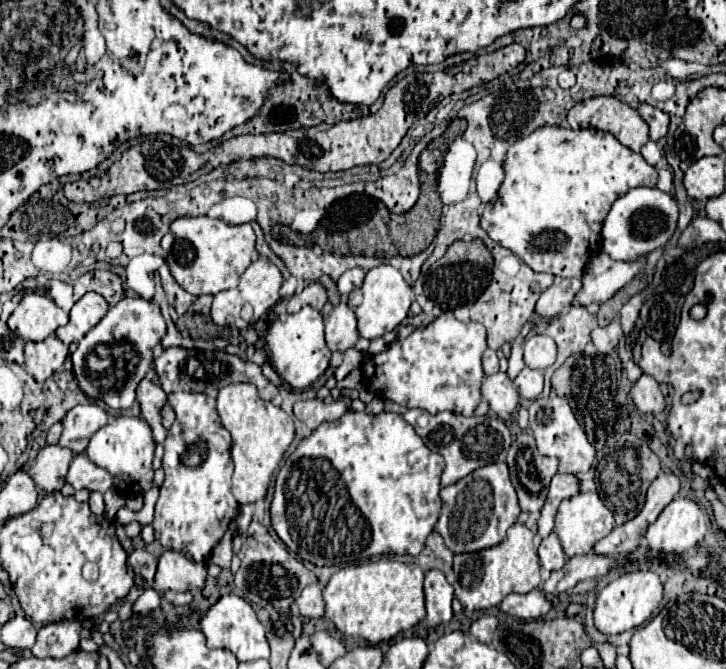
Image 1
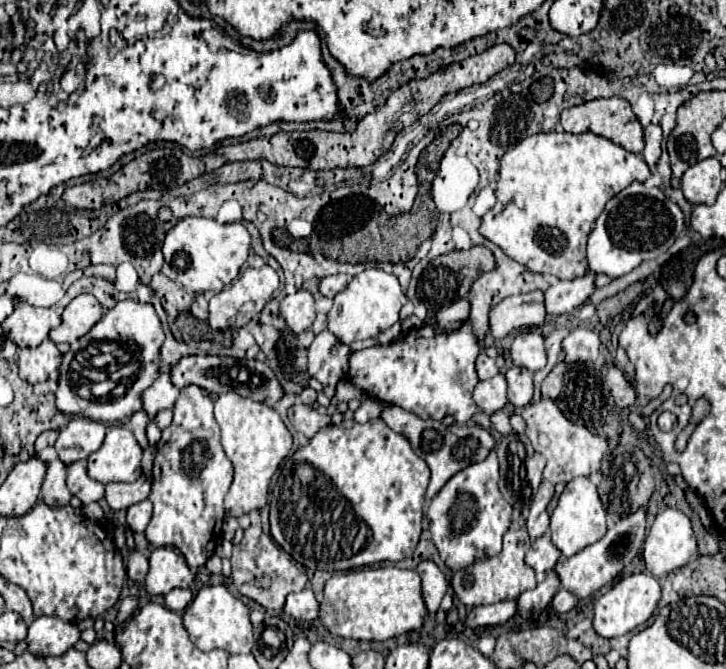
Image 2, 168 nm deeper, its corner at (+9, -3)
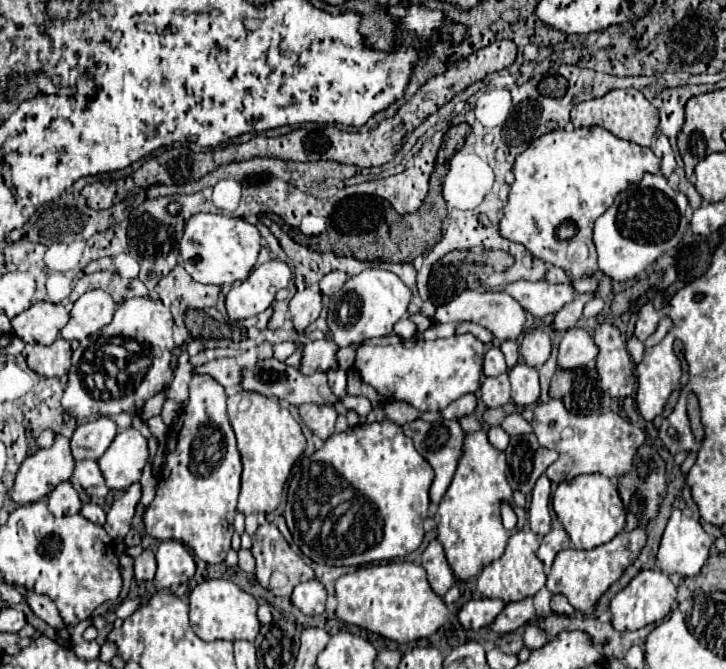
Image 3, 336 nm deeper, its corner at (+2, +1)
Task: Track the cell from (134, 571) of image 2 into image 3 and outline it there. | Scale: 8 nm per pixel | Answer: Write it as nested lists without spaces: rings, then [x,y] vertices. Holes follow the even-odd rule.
[[[145,549],[135,559],[135,579],[139,581],[151,581],[155,577],[155,553]]]

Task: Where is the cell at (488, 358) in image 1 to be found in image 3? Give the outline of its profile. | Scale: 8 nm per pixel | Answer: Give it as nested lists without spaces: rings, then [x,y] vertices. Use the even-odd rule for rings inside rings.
[[[491,347],[487,353],[485,353],[485,361],[483,361],[483,373],[487,377],[497,377],[501,373],[507,371],[507,365],[505,365],[505,357],[501,353],[499,347]]]

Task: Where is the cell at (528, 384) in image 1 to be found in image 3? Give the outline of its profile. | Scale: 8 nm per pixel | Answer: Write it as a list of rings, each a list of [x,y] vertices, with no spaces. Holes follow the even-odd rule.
[[[517,363],[511,371],[509,371],[509,381],[513,387],[511,399],[517,405],[535,405],[539,399],[539,379],[537,379],[537,371],[525,363]]]

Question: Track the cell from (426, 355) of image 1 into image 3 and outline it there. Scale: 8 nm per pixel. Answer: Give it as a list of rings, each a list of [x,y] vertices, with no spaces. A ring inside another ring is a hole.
[[[471,333],[435,341],[419,341],[413,347],[405,347],[403,343],[363,343],[357,349],[355,369],[359,371],[363,383],[369,383],[387,401],[405,401],[419,411],[441,411],[455,399],[479,391],[483,355],[483,343]]]

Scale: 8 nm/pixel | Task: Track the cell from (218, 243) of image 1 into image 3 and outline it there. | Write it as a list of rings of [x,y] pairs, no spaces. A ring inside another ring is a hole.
[[[197,213],[189,219],[181,239],[181,257],[185,271],[199,283],[225,285],[245,281],[261,249],[261,235],[255,225],[239,217]]]

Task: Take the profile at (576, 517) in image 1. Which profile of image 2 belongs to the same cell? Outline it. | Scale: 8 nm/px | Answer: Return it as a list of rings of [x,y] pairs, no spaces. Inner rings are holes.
[[[588,477],[572,479],[566,489],[562,491],[558,505],[554,507],[550,515],[550,533],[552,543],[560,549],[564,557],[572,557],[580,549],[596,543],[606,533],[606,511],[600,503],[600,497],[596,493],[596,485]]]

